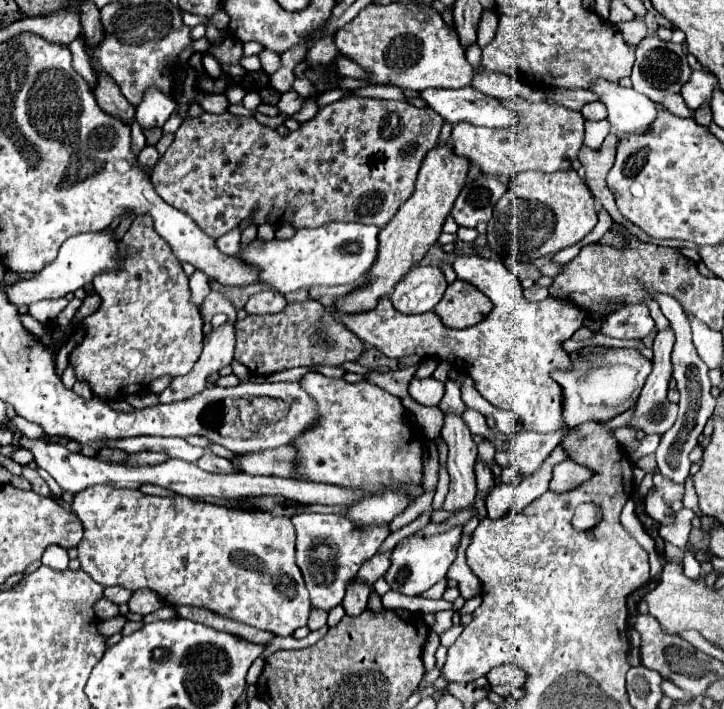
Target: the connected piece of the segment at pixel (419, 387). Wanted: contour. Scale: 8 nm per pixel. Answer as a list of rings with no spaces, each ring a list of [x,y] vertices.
[[[433,377],[411,379],[411,383],[409,383],[409,395],[417,403],[427,405],[427,407],[437,407],[439,401],[443,399],[443,393],[445,393],[443,383],[441,381],[435,381]]]

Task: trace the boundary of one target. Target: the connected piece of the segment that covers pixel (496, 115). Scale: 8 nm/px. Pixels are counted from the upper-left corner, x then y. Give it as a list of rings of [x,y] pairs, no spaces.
[[[467,85],[463,89],[425,89],[425,91],[421,91],[421,97],[427,101],[427,105],[433,111],[437,111],[447,123],[453,123],[453,125],[455,123],[473,123],[477,127],[505,129],[505,127],[513,127],[513,123],[517,123],[515,115],[511,111],[507,111],[507,107],[499,99],[489,97],[471,85]]]

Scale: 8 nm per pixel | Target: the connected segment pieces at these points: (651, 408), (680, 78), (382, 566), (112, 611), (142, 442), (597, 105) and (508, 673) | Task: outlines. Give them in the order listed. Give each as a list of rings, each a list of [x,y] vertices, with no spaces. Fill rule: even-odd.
[[[671,327],[659,331],[657,337],[655,337],[655,343],[653,343],[653,371],[647,377],[647,383],[645,383],[639,399],[637,399],[637,405],[635,405],[635,411],[633,411],[631,419],[629,419],[629,427],[633,431],[643,431],[645,435],[651,435],[651,433],[659,433],[661,435],[677,419],[677,405],[667,399],[667,385],[669,385],[669,379],[671,379],[671,373],[673,373],[671,361],[669,361],[673,343],[675,343],[675,331]]]
[[[655,33],[647,35],[637,45],[637,61],[635,61],[635,67],[631,73],[633,89],[647,95],[655,105],[673,111],[673,115],[677,115],[677,117],[693,117],[693,111],[687,109],[687,105],[679,93],[681,87],[687,83],[689,75],[691,75],[691,67],[687,65],[687,55],[683,53],[681,45],[677,45],[673,41],[661,41]]]
[[[391,551],[373,555],[373,559],[369,559],[361,565],[361,571],[355,575],[355,581],[357,583],[367,583],[371,587],[377,579],[385,577],[385,571],[387,571],[389,563],[391,563]]]
[[[99,599],[95,605],[93,605],[93,611],[97,615],[99,621],[105,621],[105,619],[111,619],[111,617],[117,617],[119,615],[119,607],[115,603],[111,603],[109,599]]]
[[[131,437],[121,441],[102,441],[99,442],[99,447],[117,447],[129,453],[140,451],[169,453],[171,457],[177,457],[183,461],[197,461],[203,455],[201,447],[189,445],[187,441],[179,437]]]
[[[595,101],[595,103],[587,103],[583,107],[583,117],[585,119],[591,119],[591,121],[599,121],[599,119],[605,119],[607,117],[607,111],[605,111],[605,105],[601,101]]]
[[[499,665],[495,669],[491,669],[487,673],[487,681],[491,687],[495,685],[505,685],[509,683],[511,687],[521,687],[521,683],[525,681],[525,675],[523,671],[519,671],[517,667],[511,667],[511,665]]]

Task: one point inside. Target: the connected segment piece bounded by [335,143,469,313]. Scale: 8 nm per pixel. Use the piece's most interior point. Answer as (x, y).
(415, 227)

